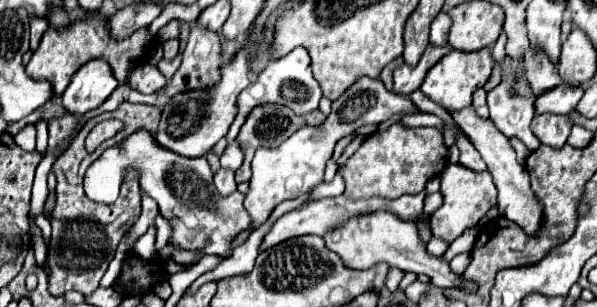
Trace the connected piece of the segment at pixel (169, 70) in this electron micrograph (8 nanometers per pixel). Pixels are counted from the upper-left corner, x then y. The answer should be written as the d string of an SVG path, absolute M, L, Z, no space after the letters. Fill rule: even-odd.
M179 53L174 59L172 60L166 60L165 58L162 58L157 67L160 70L160 72L167 78L169 81L173 74L177 71L182 61L182 55Z

